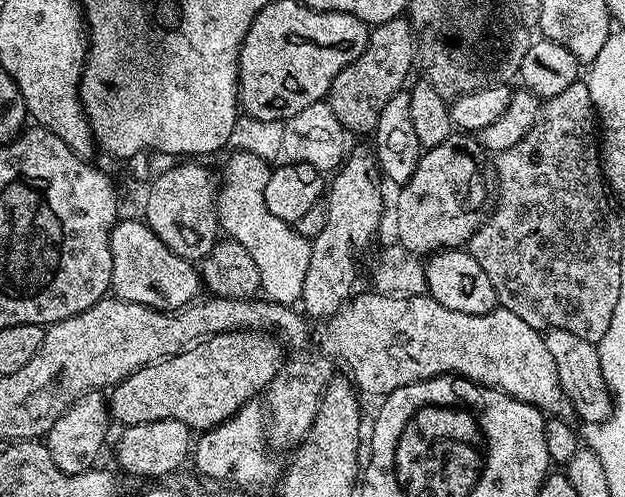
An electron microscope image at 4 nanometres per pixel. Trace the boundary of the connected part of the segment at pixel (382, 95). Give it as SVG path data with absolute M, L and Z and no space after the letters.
M398 16L386 20L384 24L374 25L368 31L365 50L361 50L359 57L349 62L349 66L345 66L345 70L341 70L341 74L337 74L331 83L329 103L333 114L337 114L337 122L341 122L341 126L351 134L374 133L381 110L385 110L389 98L404 91L408 83L407 75L416 64L417 45L410 19Z

